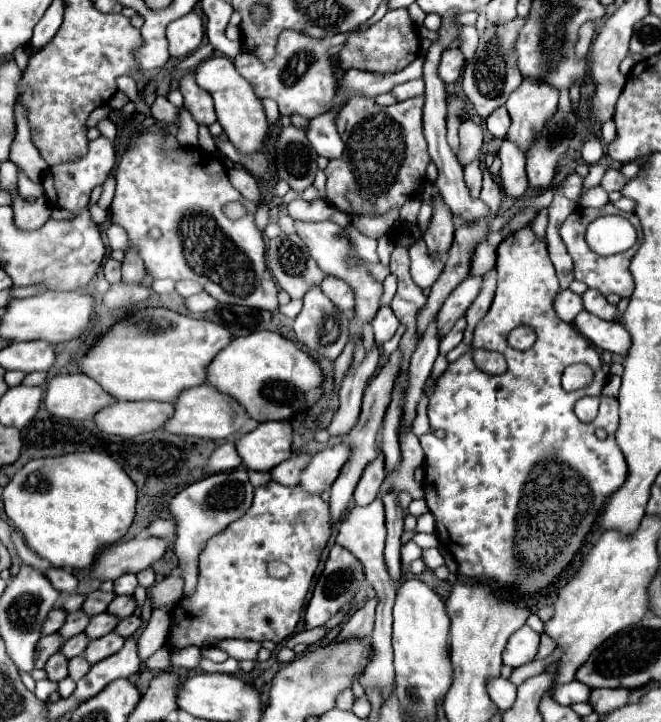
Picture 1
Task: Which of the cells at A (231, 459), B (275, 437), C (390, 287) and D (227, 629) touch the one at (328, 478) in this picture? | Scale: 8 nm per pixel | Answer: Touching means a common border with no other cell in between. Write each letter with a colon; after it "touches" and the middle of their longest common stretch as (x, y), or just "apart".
A: apart
B: apart
C: apart
D: touches (306, 491)

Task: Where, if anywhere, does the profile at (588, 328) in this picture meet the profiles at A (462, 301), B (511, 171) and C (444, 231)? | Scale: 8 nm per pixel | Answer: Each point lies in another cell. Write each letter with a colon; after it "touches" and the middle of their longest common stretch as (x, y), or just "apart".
A: apart
B: apart
C: apart

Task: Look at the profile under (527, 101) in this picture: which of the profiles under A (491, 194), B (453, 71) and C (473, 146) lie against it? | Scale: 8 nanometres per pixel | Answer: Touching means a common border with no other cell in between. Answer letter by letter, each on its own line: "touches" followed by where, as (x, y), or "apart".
A: apart
B: apart
C: apart

